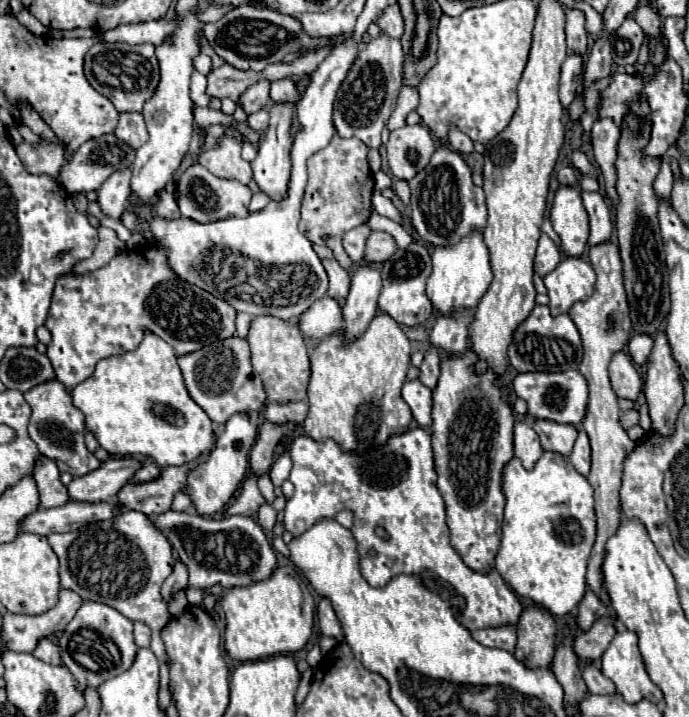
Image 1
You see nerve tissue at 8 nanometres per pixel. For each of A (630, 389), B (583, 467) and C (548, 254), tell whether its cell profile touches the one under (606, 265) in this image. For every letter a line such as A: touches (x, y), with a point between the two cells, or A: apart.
A: touches (608, 372)
B: touches (590, 448)
C: apart

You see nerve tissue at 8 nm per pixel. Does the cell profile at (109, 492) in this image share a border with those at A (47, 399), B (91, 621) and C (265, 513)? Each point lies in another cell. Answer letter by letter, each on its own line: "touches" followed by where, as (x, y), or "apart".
A: touches (86, 473)
B: apart
C: apart

